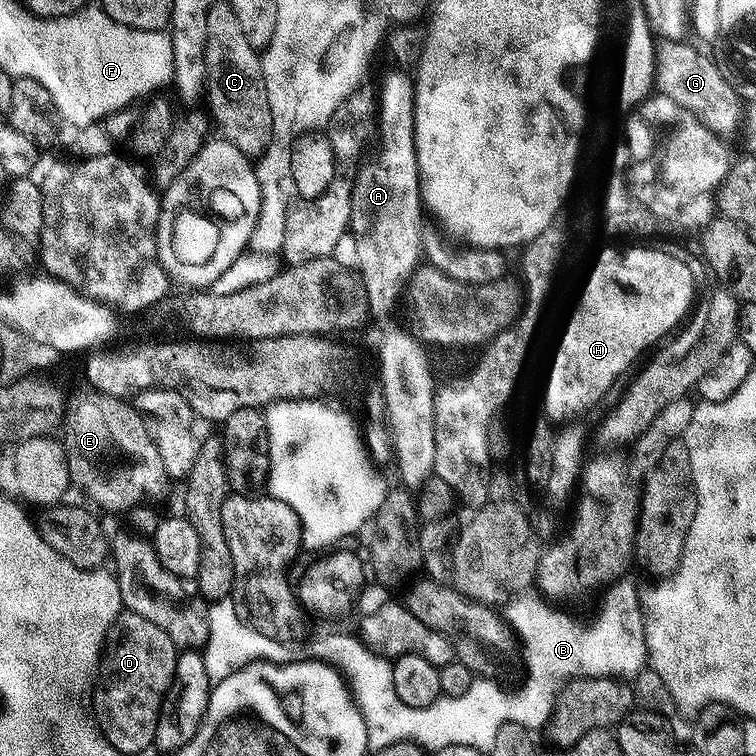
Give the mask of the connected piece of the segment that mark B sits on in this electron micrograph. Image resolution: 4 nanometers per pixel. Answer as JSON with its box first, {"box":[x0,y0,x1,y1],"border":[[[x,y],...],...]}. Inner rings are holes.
{"box":[322,583,647,754],"border":[[[613,583],[607,589],[609,592],[604,596],[604,609],[597,614],[596,621],[589,628],[568,612],[555,612],[551,608],[553,605],[539,595],[522,594],[508,601],[502,612],[503,619],[518,637],[522,650],[524,648],[528,654],[528,681],[520,696],[499,688],[495,679],[476,678],[462,698],[441,698],[425,708],[406,706],[406,702],[402,702],[394,690],[393,661],[370,651],[359,635],[352,633],[351,636],[348,632],[336,632],[325,638],[322,659],[344,677],[352,699],[366,722],[368,747],[373,753],[378,754],[394,742],[413,740],[425,750],[461,744],[477,748],[481,754],[488,754],[494,746],[499,725],[547,725],[558,697],[570,681],[586,677],[630,680],[644,670],[647,663],[645,651],[624,652],[628,648],[628,623],[638,616],[637,589],[624,583]]]}

